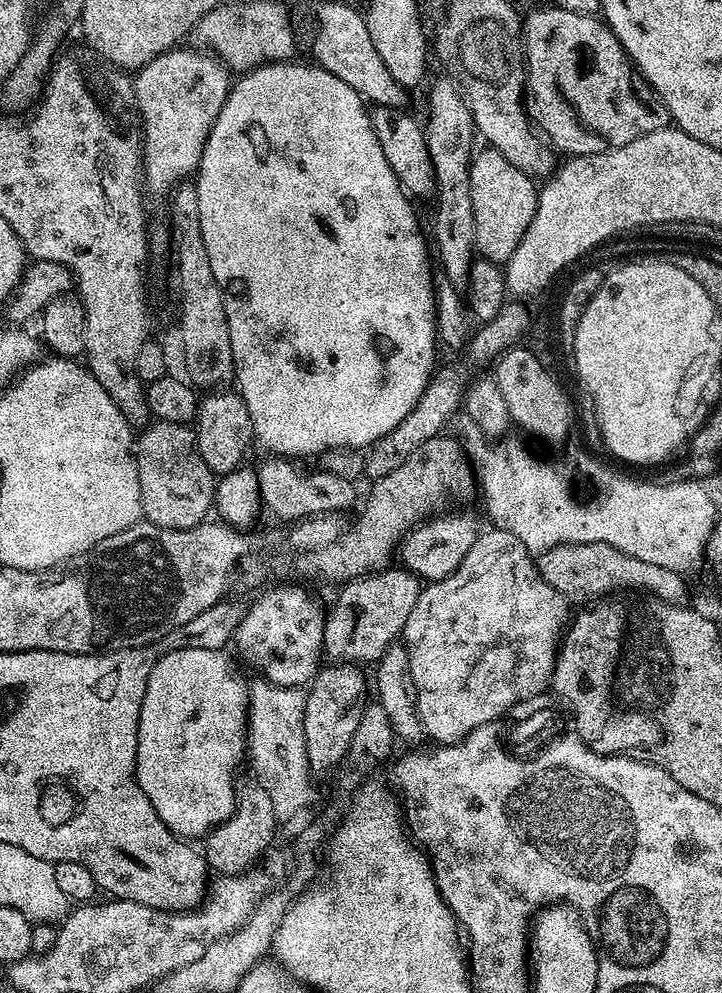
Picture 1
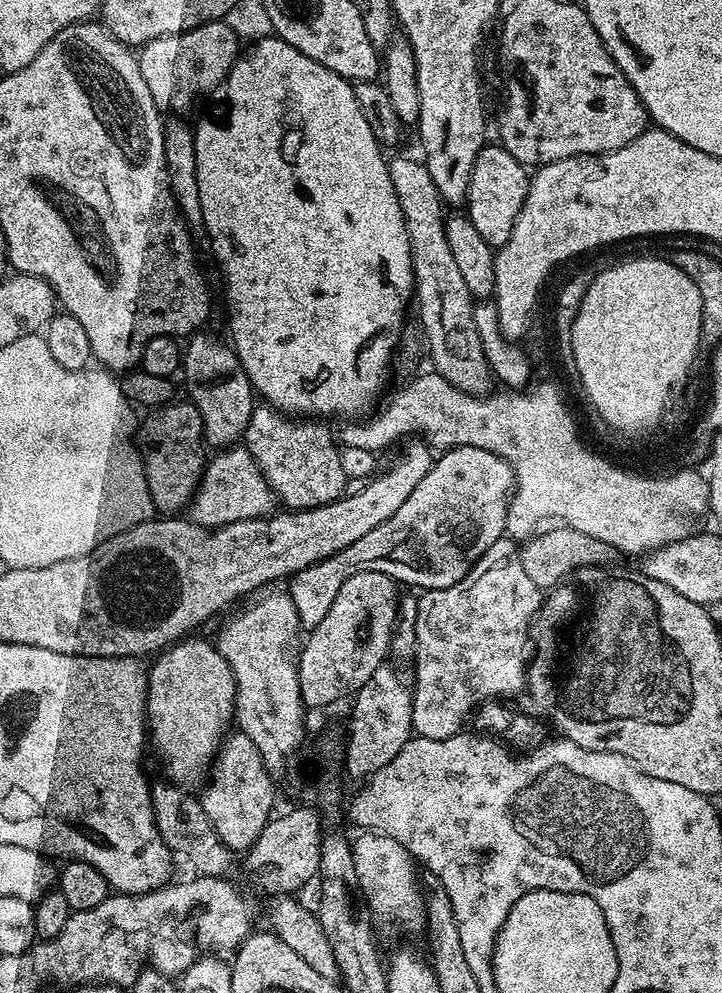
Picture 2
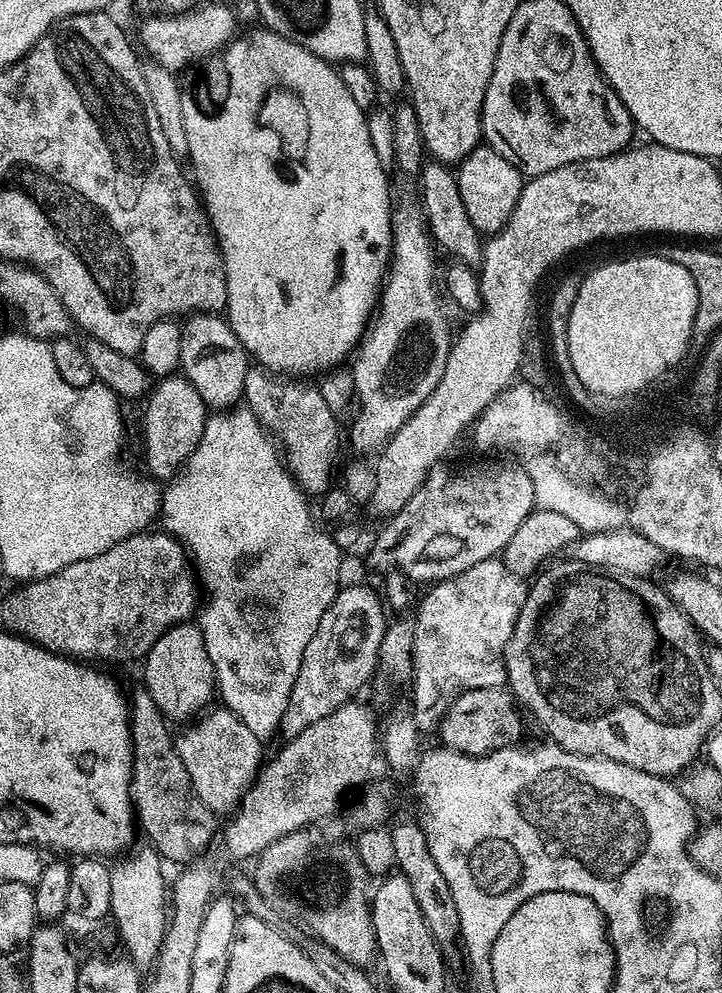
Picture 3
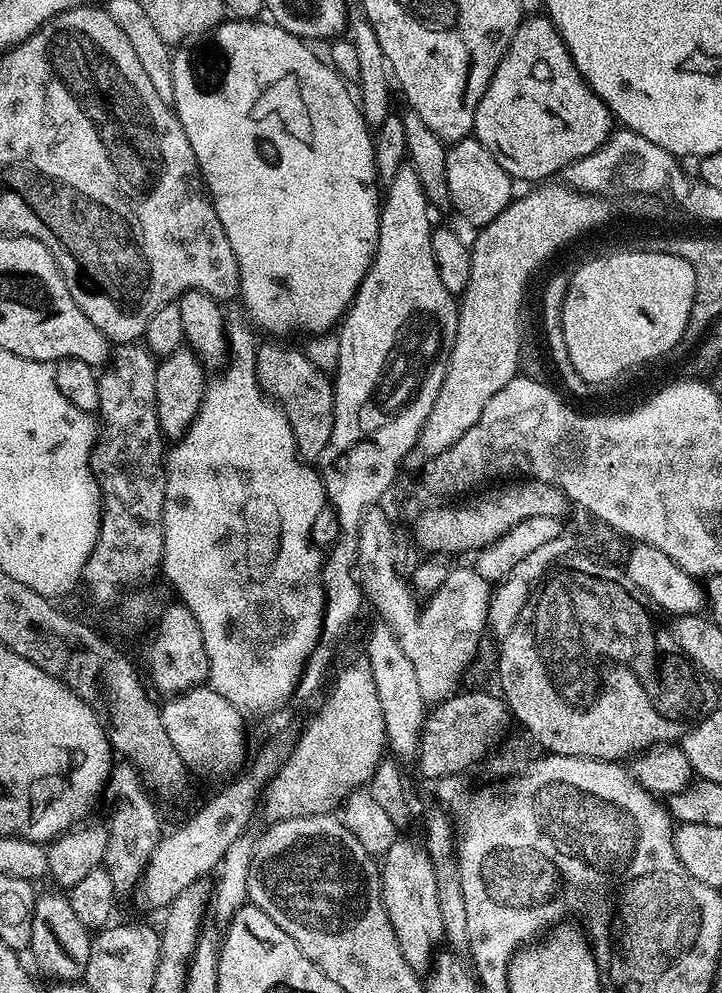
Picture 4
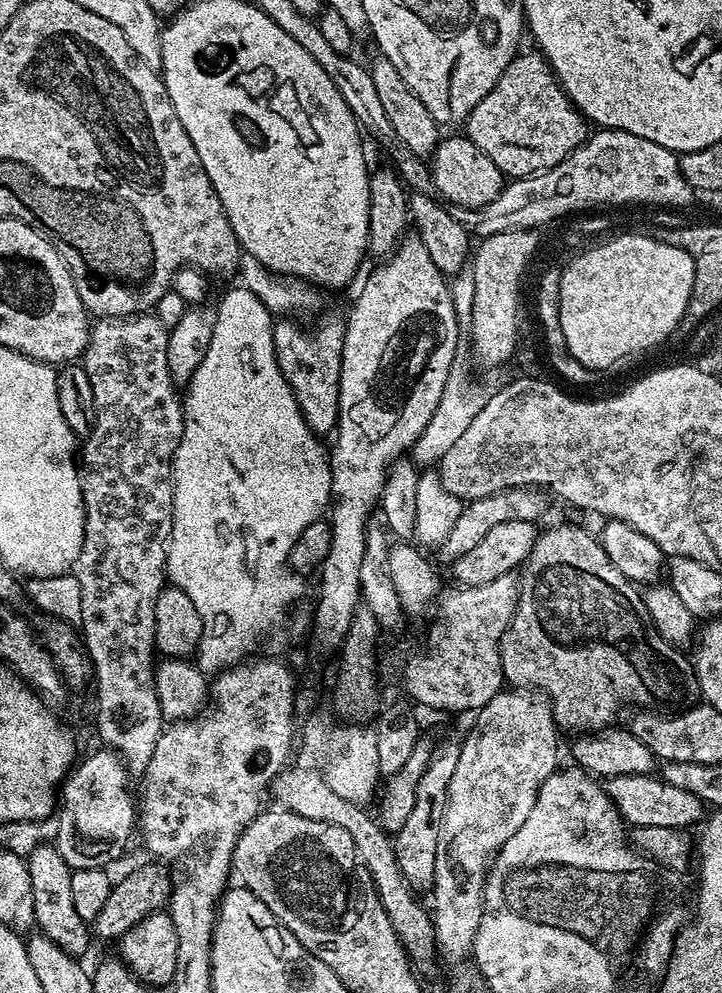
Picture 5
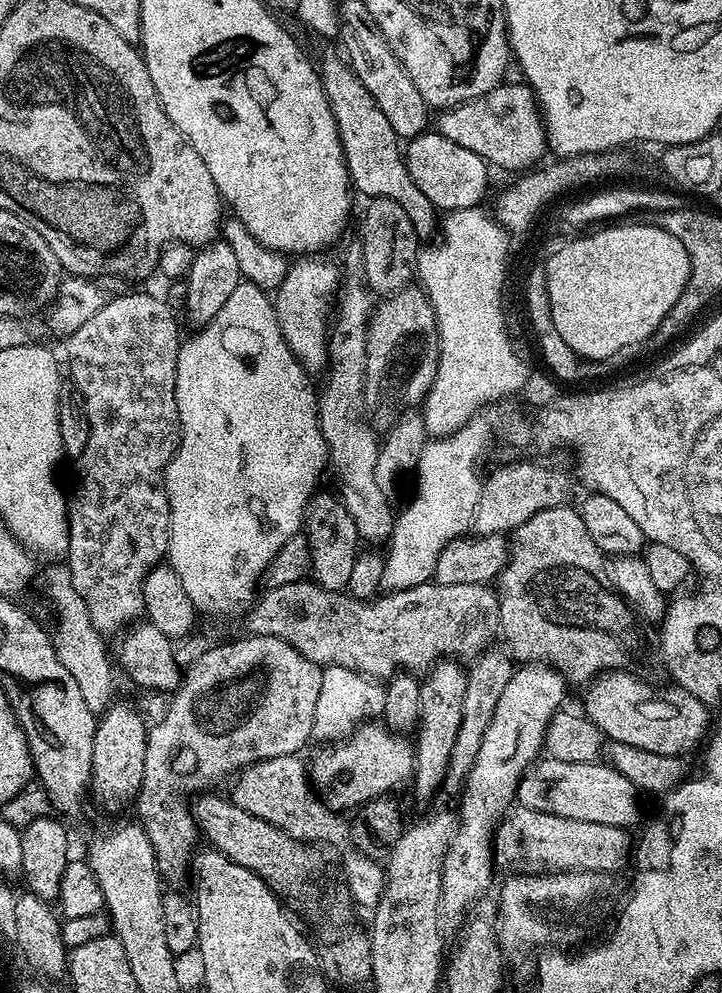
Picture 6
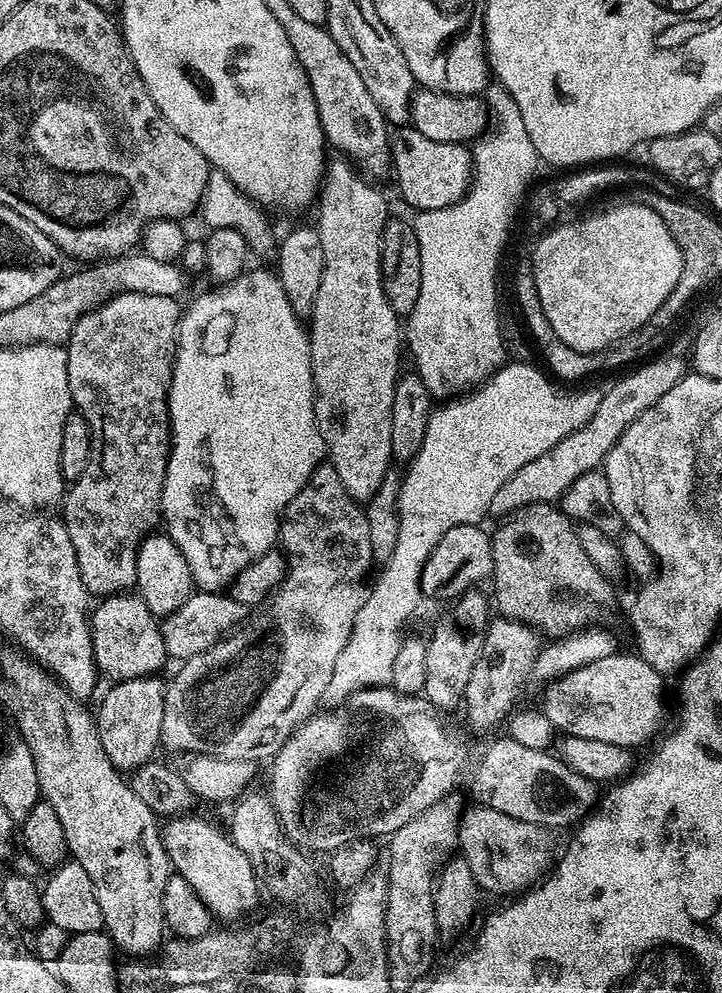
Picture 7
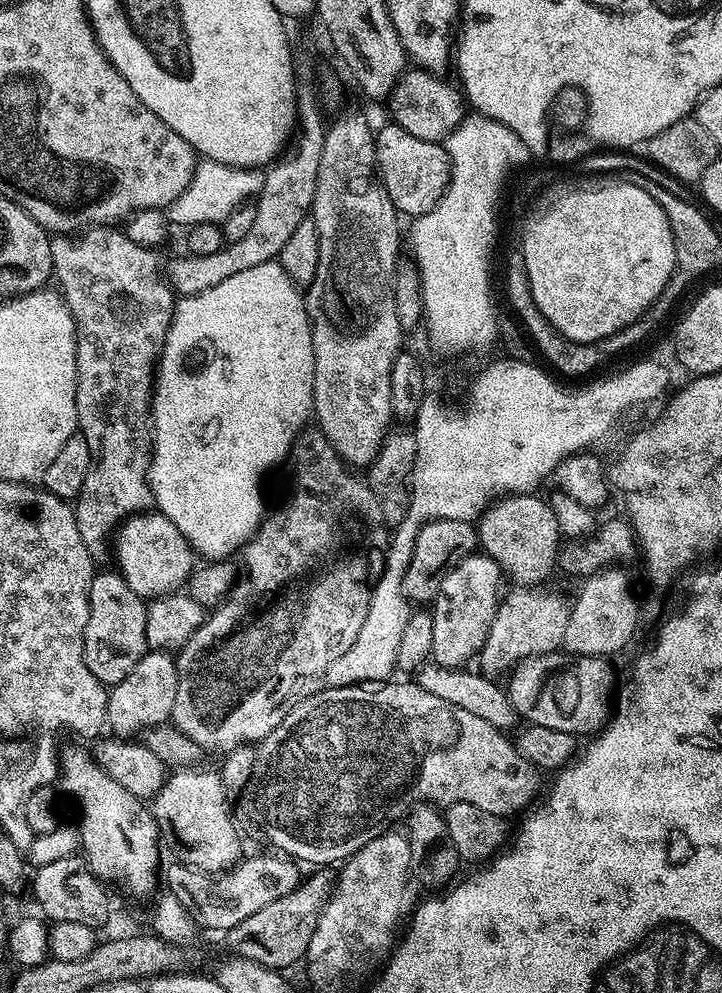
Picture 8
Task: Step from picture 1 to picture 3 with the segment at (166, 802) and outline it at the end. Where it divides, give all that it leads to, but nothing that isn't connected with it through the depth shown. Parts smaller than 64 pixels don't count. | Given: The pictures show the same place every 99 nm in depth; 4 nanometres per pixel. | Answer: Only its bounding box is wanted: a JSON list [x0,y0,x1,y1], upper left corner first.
[143,623,217,722]

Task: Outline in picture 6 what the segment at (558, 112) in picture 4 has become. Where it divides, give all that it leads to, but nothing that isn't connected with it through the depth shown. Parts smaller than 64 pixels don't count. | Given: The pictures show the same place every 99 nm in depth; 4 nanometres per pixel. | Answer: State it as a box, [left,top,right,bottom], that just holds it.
[438,82,546,172]

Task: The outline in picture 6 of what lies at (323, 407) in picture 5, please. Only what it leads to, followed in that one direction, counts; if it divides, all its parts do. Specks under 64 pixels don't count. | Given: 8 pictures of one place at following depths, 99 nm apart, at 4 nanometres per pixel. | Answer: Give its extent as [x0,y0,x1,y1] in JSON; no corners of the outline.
[274,254,342,374]

